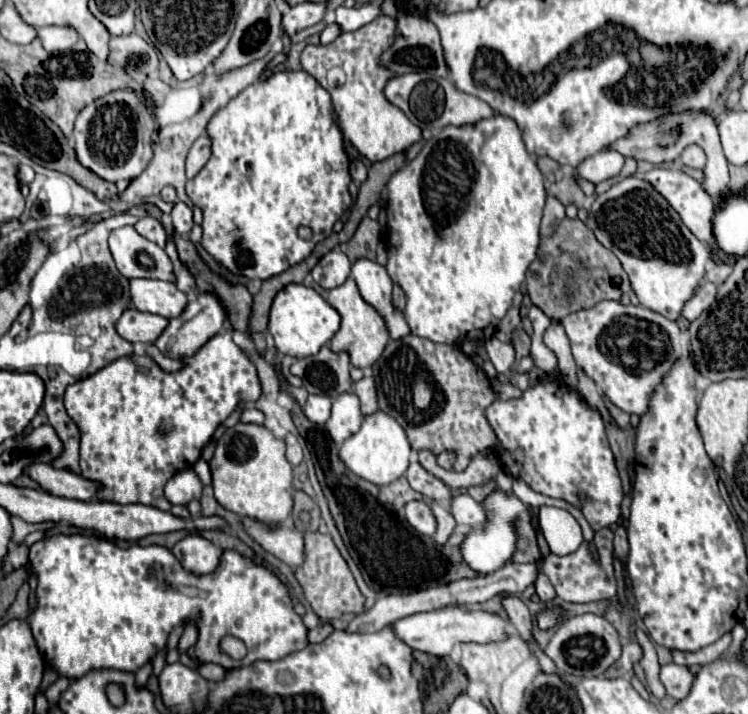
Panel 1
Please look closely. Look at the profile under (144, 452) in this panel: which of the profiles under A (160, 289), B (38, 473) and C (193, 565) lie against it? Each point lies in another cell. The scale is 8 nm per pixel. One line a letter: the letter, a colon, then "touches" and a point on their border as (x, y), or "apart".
A: apart
B: touches (95, 481)
C: apart

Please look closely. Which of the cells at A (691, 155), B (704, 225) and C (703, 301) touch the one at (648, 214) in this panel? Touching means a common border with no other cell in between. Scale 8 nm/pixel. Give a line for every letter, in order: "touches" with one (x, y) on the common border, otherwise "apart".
A: apart
B: touches (674, 210)
C: touches (691, 296)

